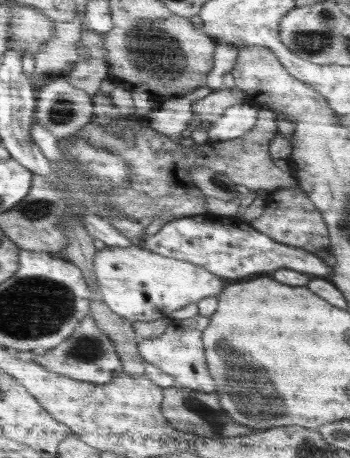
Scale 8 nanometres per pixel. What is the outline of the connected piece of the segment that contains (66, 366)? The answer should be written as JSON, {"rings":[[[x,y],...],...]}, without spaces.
{"rings":[[[91,313],[83,318],[78,329],[59,346],[45,351],[31,351],[31,360],[51,372],[92,385],[106,385],[124,373],[114,342],[96,325]]]}

